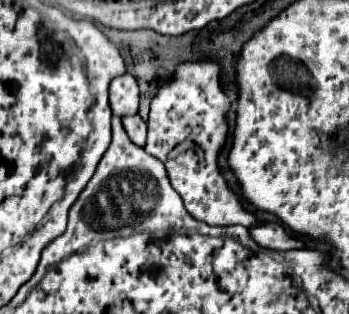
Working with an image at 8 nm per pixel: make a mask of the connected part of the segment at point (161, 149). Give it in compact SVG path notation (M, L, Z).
M184 62L176 68L174 80L166 84L152 100L150 104L150 120L148 120L148 140L144 150L158 160L164 162L168 170L168 178L172 188L182 196L184 208L200 222L206 222L210 226L230 226L230 224L242 224L242 226L252 226L258 224L256 216L246 212L240 206L238 196L234 196L228 186L224 176L218 170L218 152L224 146L226 140L226 112L230 110L230 100L220 88L220 70L212 62Z

